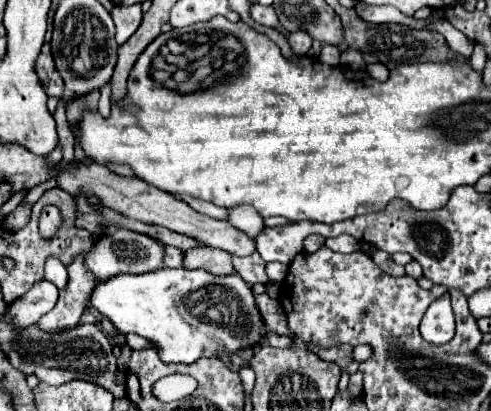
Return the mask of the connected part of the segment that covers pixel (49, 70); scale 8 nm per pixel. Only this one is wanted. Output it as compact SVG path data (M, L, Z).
M43 44L35 68L37 68L37 76L39 76L45 92L49 96L55 96L55 98L63 96L63 78L55 68L55 60L53 60L49 44Z

